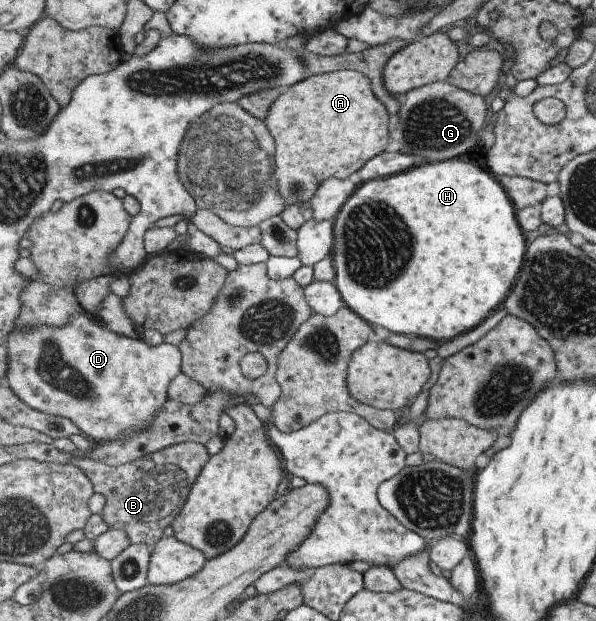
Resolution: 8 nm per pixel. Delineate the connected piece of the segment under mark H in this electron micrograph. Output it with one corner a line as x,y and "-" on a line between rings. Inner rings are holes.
453,157
444,161
429,163
419,161
416,166
403,172
369,182
359,183
353,196
343,205
334,220
335,244
332,257
336,266
336,285
342,294
345,304
357,311
372,326
382,326
393,333
401,333
413,337
425,337
437,342
447,342
474,328
497,308
514,283
526,249
522,230
516,221
516,211
505,194
502,186
475,162
459,160

